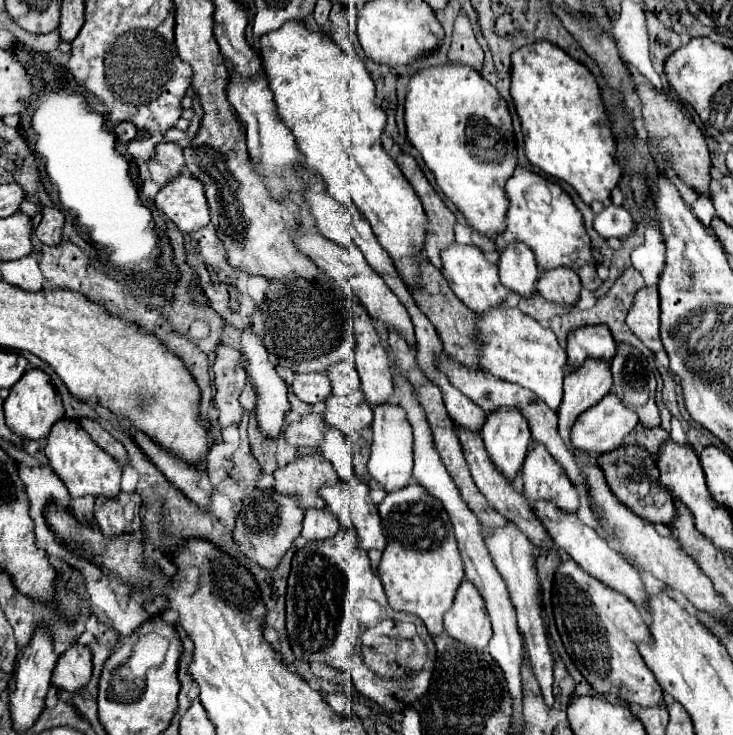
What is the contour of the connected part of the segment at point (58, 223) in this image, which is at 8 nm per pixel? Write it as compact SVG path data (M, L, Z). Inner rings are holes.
M42 208L42 222L36 230L36 236L46 246L62 244L62 228L64 228L64 214L58 208Z

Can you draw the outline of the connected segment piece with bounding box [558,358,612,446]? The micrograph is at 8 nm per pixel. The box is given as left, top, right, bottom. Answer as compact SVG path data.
M586 360L578 370L564 378L564 398L558 408L558 428L564 442L570 444L574 420L612 390L612 370L606 360Z

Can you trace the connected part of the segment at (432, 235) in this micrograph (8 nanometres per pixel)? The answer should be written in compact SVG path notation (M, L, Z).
M400 154L394 160L400 166L406 180L410 182L410 186L414 188L416 196L420 198L420 202L424 206L424 212L426 212L426 218L428 218L428 234L426 234L426 240L424 240L424 252L428 254L430 262L436 268L442 268L440 250L454 242L456 218L446 208L446 204L436 194L436 190L430 186L430 182L422 174L418 162L410 154Z

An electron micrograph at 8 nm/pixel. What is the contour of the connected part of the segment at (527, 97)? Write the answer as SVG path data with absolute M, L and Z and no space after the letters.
M548 42L528 44L512 54L512 98L516 104L516 112L522 120L524 132L524 152L532 166L568 182L586 204L594 200L606 202L610 200L610 192L616 188L622 168L616 162L616 142L610 130L610 120L606 114L606 106L592 72L570 58L562 48Z

